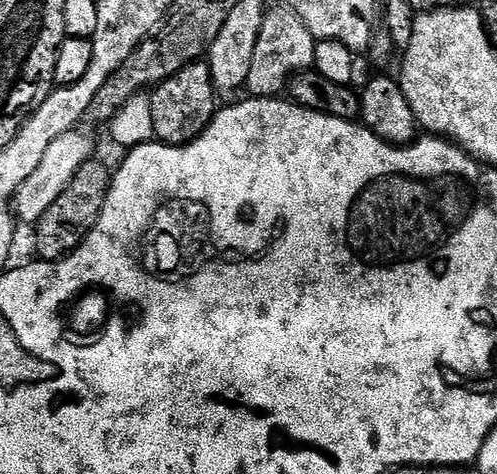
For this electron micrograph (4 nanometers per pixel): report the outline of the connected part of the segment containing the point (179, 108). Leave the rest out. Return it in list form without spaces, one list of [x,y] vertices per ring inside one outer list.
[[[203,60],[189,63],[174,77],[160,82],[150,91],[149,97],[153,108],[155,138],[170,146],[183,146],[186,142],[192,142],[213,120],[217,109],[217,91],[211,81],[211,68]]]

